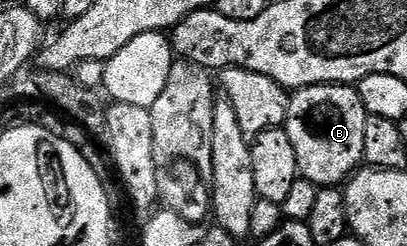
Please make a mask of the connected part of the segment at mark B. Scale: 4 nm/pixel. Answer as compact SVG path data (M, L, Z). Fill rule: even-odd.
M313 84L299 88L290 97L288 114L284 125L292 147L296 149L296 166L301 179L318 185L319 188L337 188L363 167L364 126L366 125L366 107L360 102L357 87L348 84Z

